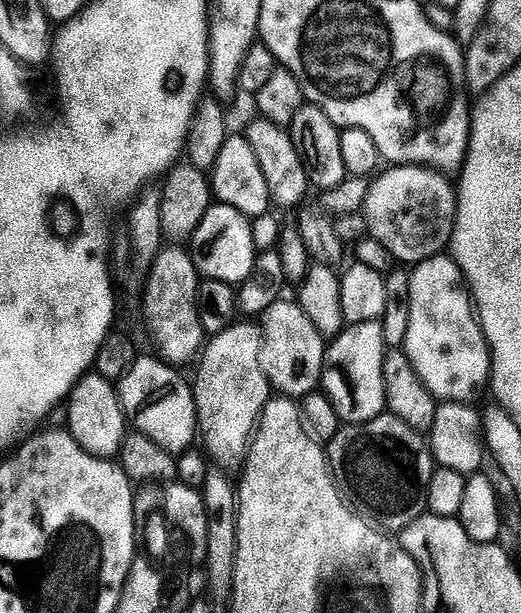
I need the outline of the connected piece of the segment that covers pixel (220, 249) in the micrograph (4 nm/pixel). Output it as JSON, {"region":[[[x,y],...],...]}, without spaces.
{"region":[[[221,202],[211,203],[193,236],[189,237],[188,251],[199,273],[208,280],[242,286],[255,271],[256,249],[252,238],[252,223],[247,216]]]}

